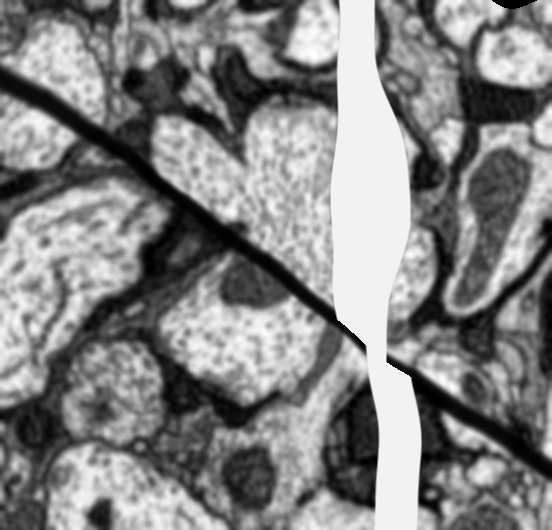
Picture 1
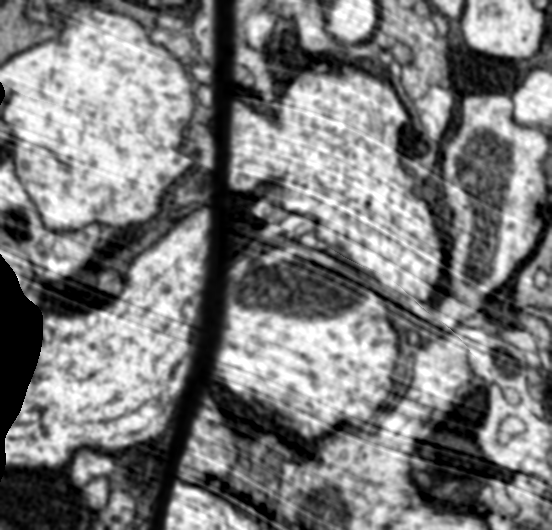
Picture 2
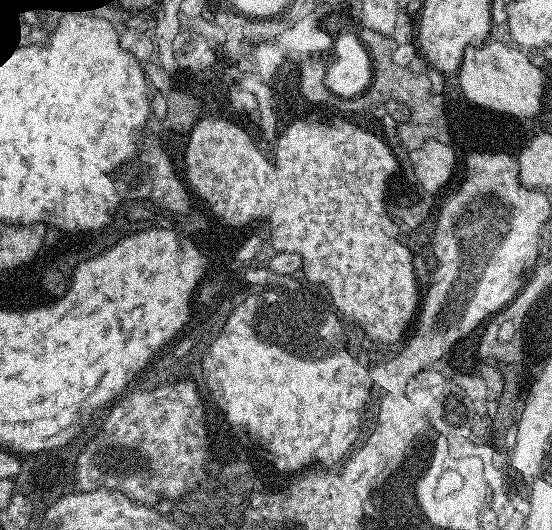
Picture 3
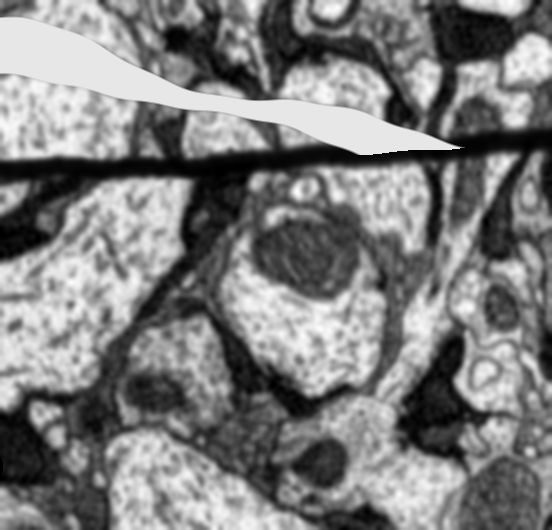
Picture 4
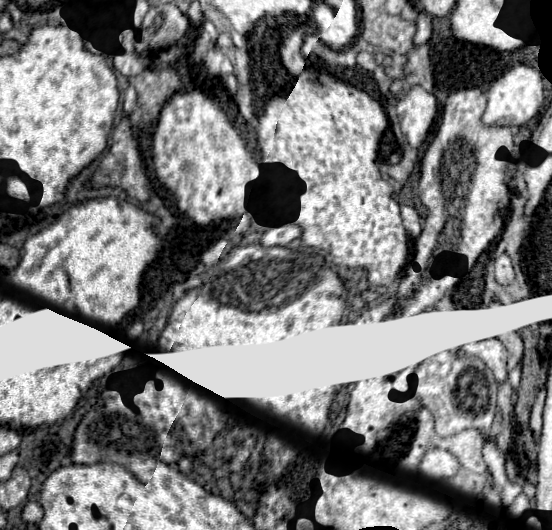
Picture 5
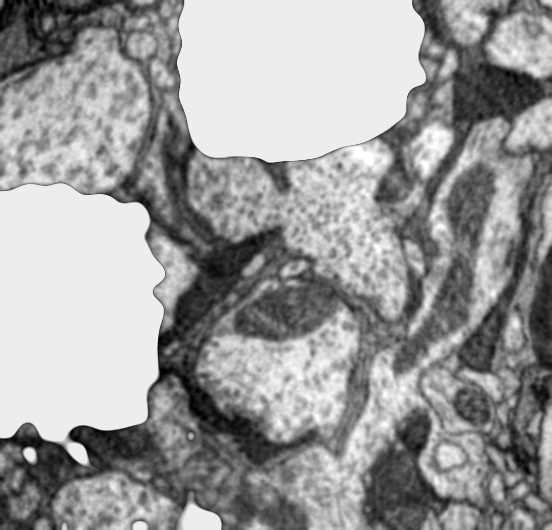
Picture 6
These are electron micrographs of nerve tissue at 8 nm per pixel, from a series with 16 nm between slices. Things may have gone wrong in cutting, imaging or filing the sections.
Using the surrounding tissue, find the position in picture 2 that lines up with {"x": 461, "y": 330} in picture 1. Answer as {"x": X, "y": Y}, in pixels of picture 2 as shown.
{"x": 481, "y": 306}

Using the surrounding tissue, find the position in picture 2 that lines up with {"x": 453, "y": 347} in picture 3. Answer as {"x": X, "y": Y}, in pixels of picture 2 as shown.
{"x": 489, "y": 300}

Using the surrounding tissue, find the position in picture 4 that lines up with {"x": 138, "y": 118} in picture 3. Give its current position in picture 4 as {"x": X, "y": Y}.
{"x": 130, "y": 115}

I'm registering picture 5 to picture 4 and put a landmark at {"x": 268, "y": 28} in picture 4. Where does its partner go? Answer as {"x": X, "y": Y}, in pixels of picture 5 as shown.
{"x": 254, "y": 46}

